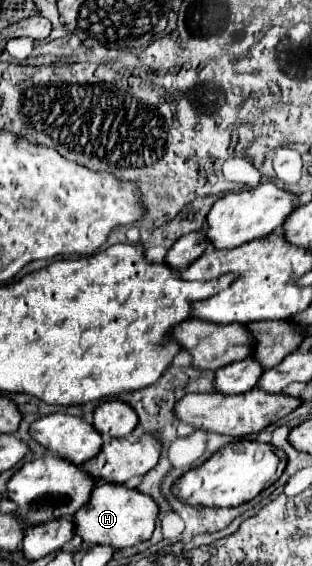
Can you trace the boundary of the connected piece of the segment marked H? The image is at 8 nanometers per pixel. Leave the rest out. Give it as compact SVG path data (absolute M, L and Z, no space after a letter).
M98 484L90 494L88 504L84 504L80 512L72 516L74 534L80 536L84 544L102 544L122 550L136 546L152 536L156 514L158 506L150 496L118 484Z

